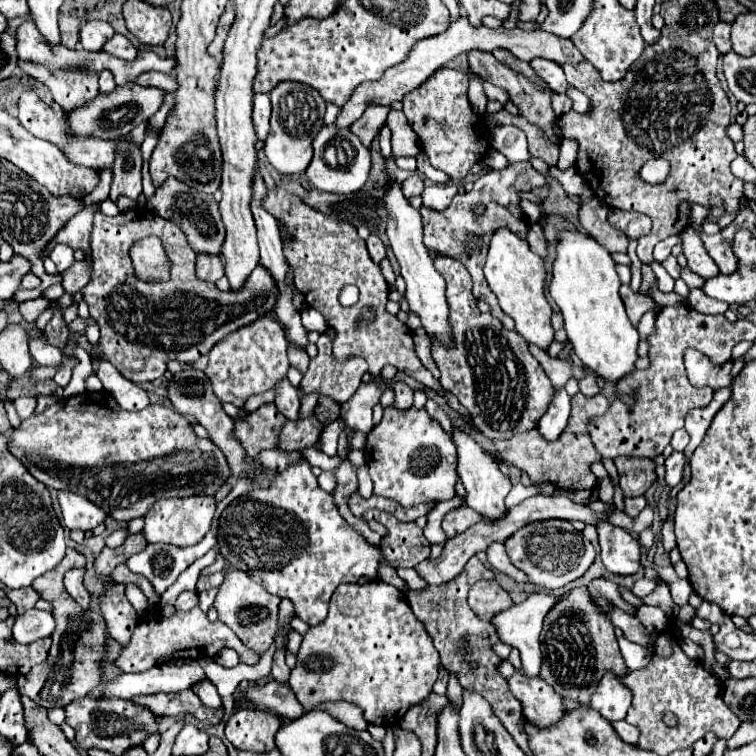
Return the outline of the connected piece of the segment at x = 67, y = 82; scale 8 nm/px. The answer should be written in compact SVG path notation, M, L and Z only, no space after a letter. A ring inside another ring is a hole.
M17 61L17 65L33 75L37 81L45 83L51 93L55 103L63 109L63 111L73 111L89 101L93 101L99 93L97 89L97 77L93 77L93 73L73 73L73 71L49 71L49 69L41 69L35 67L33 63L25 63L25 61Z

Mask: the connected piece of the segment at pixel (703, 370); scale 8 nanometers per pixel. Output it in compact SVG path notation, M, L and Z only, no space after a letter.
M693 349L685 353L685 367L689 381L697 387L709 385L711 389L721 389L731 385L731 365L733 365L731 361L723 365L713 365L703 353L697 353Z

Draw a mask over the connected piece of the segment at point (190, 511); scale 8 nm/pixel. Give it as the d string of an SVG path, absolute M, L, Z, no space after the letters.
M185 497L185 499L161 499L153 505L151 513L145 517L145 539L147 543L169 543L189 547L201 541L201 537L209 531L215 513L215 499L213 497Z

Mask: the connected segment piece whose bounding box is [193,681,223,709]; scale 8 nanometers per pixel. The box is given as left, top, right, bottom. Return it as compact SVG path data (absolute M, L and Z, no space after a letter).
M201 681L201 683L197 683L195 687L193 687L193 691L201 697L201 701L207 705L207 707L221 707L223 703L221 703L221 697L219 697L219 693L217 693L217 689L215 689L215 685L211 683L211 681Z

